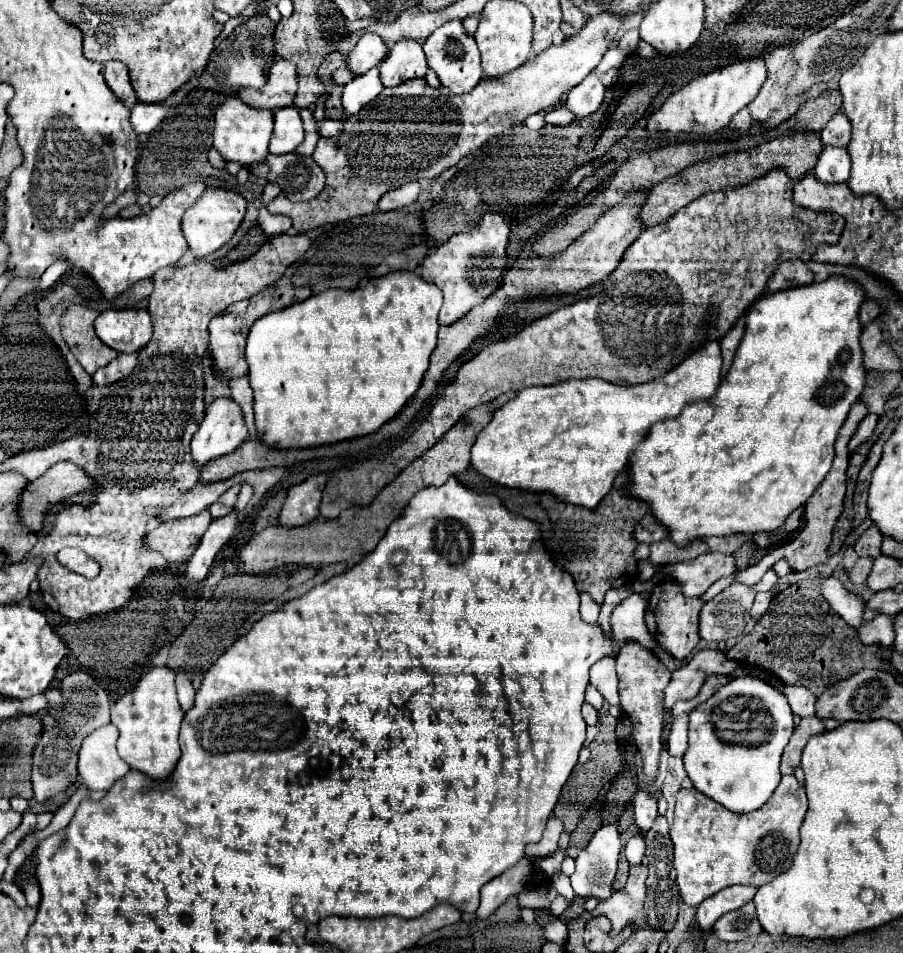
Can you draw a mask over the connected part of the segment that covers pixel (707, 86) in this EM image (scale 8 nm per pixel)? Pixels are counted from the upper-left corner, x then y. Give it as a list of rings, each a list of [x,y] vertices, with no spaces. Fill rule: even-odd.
[[[747,58],[725,68],[701,74],[699,78],[691,80],[689,84],[681,86],[673,92],[665,104],[647,120],[649,130],[669,130],[669,132],[689,132],[689,134],[703,134],[709,136],[721,128],[725,128],[731,118],[745,108],[761,90],[767,78],[765,58]]]

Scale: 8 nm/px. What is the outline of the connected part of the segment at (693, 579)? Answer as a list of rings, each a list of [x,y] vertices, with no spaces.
[[[707,552],[689,562],[673,564],[665,570],[665,578],[677,580],[685,596],[701,596],[707,588],[723,576],[729,576],[737,570],[735,558],[721,552]]]

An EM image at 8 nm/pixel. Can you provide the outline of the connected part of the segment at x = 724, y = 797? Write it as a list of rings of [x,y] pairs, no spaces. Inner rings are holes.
[[[745,674],[721,686],[689,716],[689,748],[683,756],[693,786],[731,812],[761,808],[779,786],[779,760],[793,734],[793,712],[781,690]]]

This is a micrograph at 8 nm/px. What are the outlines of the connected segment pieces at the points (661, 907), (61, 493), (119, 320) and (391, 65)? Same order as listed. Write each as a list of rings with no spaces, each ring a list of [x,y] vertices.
[[[659,816],[653,824],[653,828],[645,834],[647,840],[647,900],[645,900],[645,910],[649,918],[651,928],[661,928],[661,930],[671,930],[675,920],[677,920],[677,896],[679,888],[675,884],[675,866],[673,866],[673,844],[669,838],[669,824],[665,816]]]
[[[57,462],[43,476],[27,482],[27,486],[23,488],[23,492],[19,496],[21,500],[17,502],[17,516],[21,518],[21,522],[29,530],[39,532],[41,526],[43,526],[43,514],[49,510],[51,504],[65,502],[69,496],[79,494],[83,490],[95,490],[95,484],[89,480],[89,476],[85,476],[85,472],[79,466],[75,466],[73,462]]]
[[[143,308],[105,310],[95,320],[95,334],[117,352],[137,352],[151,340],[153,324]]]
[[[403,38],[395,42],[389,54],[383,58],[379,72],[383,86],[397,86],[411,78],[423,78],[427,72],[427,58],[417,40]]]

